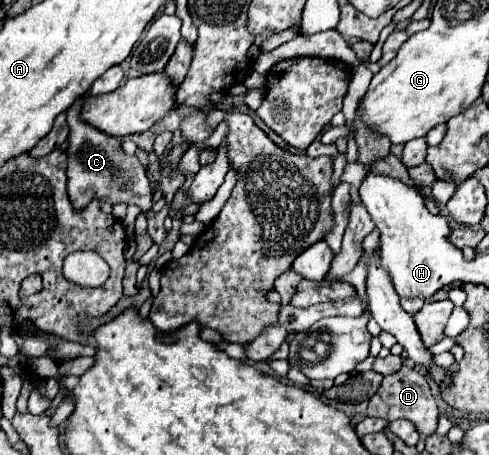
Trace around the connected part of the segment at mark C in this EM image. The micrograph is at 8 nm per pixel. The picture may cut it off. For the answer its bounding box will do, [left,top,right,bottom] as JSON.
[67,99,153,213]

